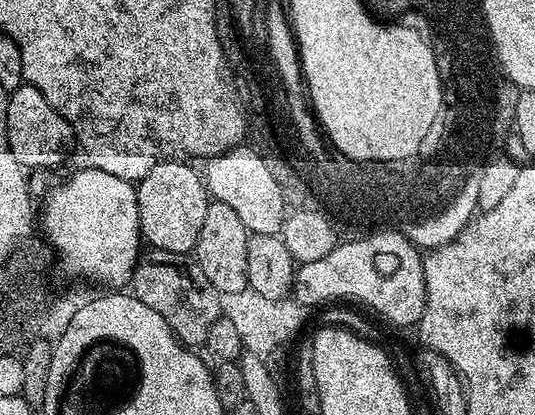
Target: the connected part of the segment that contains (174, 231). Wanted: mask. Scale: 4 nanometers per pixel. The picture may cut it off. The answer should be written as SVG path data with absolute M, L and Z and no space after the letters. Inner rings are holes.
M177 160L175 162L159 162L154 164L154 168L150 168L150 172L146 172L146 176L140 179L138 185L136 186L136 199L138 200L138 220L140 221L140 233L142 235L143 241L148 242L156 250L165 250L165 255L168 256L180 256L176 254L188 254L191 255L195 251L196 245L198 245L198 236L202 233L202 224L206 217L206 208L208 207L210 201L210 195L208 192L208 187L202 177L201 171L199 169L195 170L195 165L189 164L184 160Z

